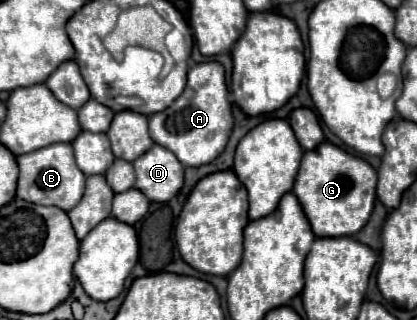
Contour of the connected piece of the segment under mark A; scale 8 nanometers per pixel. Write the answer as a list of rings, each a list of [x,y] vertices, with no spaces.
[[[217,61],[197,63],[187,73],[187,87],[181,97],[161,113],[149,117],[149,135],[157,145],[167,147],[185,167],[199,167],[219,157],[233,129],[231,103],[227,99],[225,69]]]

